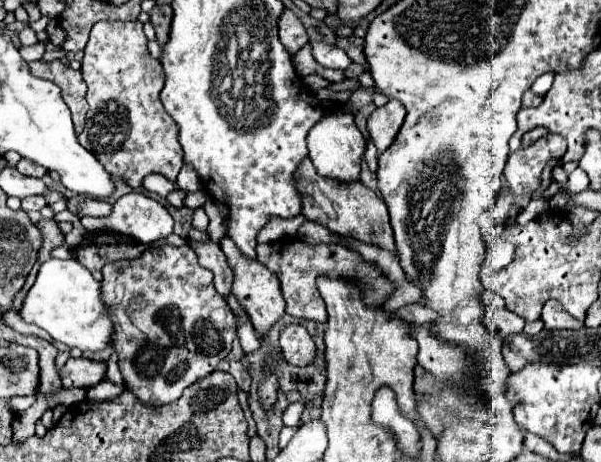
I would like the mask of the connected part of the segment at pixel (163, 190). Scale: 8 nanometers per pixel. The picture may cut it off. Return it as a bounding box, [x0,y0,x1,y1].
[143,174,173,198]

